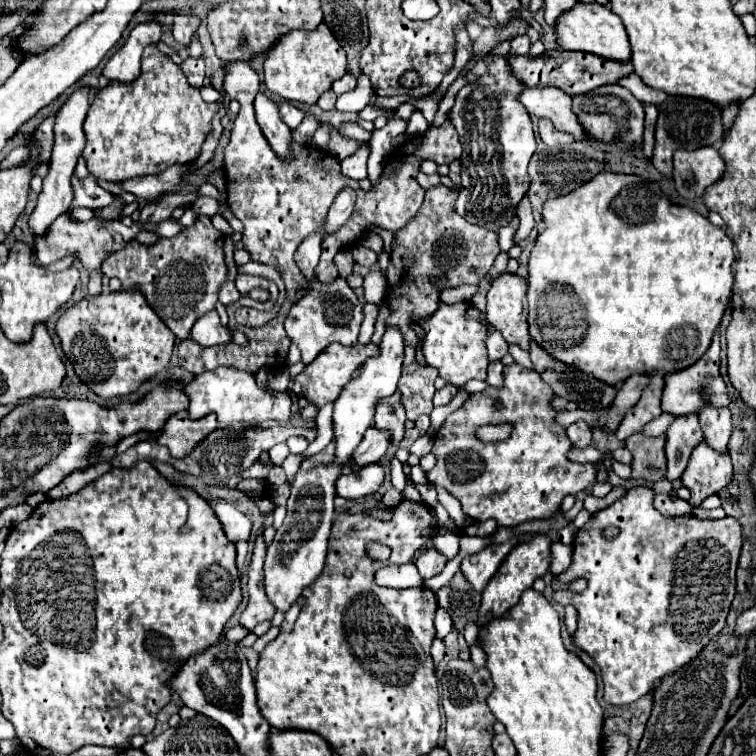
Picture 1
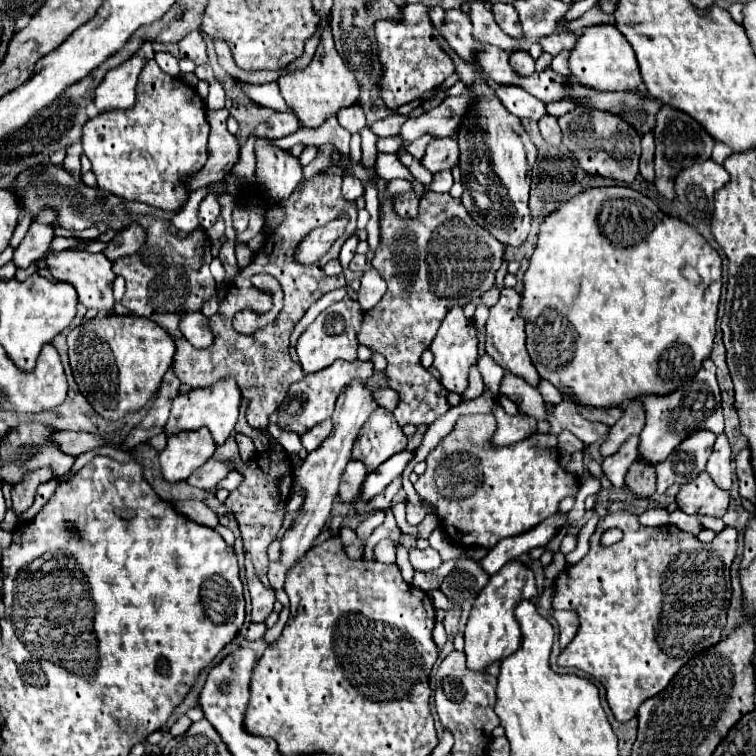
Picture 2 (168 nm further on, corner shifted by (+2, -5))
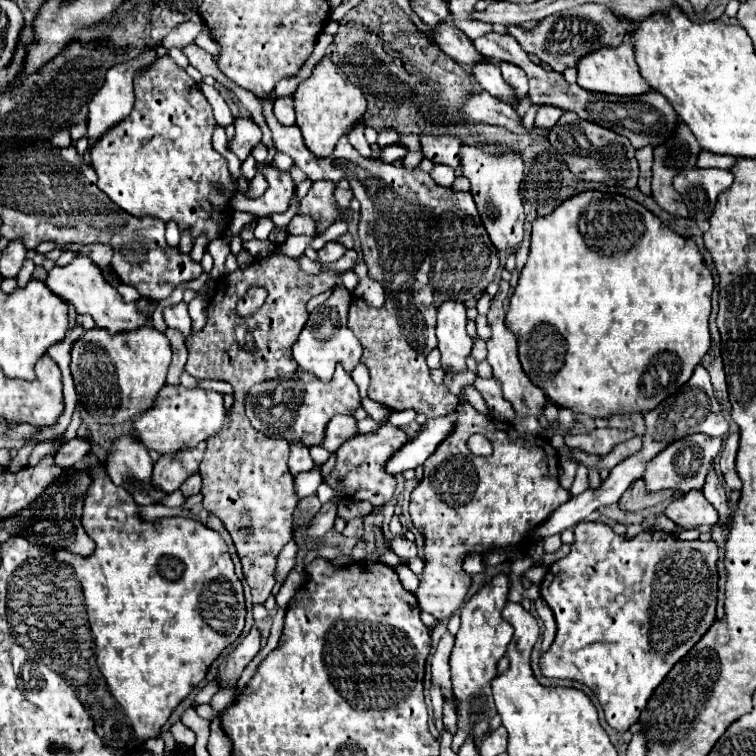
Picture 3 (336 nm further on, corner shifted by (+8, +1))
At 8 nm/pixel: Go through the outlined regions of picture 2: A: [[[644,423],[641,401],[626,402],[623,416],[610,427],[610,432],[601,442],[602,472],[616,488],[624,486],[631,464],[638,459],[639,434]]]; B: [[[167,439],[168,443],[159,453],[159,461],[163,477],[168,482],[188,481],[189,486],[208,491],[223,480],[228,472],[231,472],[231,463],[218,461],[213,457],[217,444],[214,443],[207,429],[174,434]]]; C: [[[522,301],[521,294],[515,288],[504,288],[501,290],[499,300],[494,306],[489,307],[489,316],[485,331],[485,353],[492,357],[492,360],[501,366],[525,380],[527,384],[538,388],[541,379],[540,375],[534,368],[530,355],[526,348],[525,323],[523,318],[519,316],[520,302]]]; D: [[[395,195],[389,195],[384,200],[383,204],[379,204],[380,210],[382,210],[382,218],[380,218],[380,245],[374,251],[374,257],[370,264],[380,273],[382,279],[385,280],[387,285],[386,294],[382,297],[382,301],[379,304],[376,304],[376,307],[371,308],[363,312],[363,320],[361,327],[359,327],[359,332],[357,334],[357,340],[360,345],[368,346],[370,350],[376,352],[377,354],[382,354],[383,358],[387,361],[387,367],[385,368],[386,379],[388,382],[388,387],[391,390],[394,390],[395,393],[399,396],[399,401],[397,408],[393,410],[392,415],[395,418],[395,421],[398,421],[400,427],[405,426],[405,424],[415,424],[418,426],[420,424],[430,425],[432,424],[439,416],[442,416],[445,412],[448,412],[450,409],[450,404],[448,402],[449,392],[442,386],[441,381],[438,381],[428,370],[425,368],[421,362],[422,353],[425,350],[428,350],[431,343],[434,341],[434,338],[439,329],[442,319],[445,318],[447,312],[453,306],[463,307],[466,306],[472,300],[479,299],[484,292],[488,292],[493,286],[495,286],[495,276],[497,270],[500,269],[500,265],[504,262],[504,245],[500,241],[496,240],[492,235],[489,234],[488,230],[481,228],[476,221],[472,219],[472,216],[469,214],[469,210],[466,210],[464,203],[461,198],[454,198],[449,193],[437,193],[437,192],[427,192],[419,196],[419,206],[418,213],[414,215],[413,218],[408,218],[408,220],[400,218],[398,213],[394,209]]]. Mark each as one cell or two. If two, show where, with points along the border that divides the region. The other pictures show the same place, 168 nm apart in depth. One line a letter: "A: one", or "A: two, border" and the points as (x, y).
A: two, border (638, 435), (631, 436), (615, 452), (604, 458)
B: two, border (212, 457), (200, 465), (187, 478), (188, 480)
C: one
D: one

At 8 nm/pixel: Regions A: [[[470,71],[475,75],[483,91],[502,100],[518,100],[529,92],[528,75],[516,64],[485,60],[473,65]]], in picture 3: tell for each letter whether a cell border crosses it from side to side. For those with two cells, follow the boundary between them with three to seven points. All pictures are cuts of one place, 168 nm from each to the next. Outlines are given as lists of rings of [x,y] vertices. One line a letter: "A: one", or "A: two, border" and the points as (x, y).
A: two, border (498, 62), (501, 76), (520, 99)

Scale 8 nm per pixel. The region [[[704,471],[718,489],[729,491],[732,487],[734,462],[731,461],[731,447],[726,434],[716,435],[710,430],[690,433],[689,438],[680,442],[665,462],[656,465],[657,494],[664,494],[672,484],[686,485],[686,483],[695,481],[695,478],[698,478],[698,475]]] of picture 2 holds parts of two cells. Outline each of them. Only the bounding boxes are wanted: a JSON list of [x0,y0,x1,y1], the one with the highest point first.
[[655,430,716,494],[705,434,734,491]]

